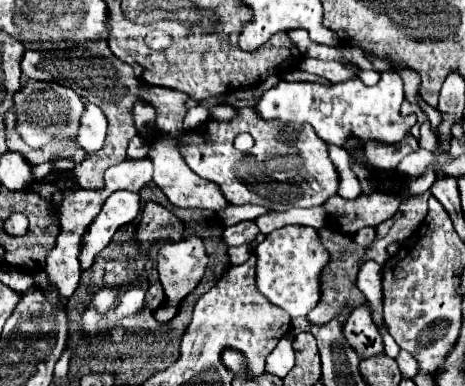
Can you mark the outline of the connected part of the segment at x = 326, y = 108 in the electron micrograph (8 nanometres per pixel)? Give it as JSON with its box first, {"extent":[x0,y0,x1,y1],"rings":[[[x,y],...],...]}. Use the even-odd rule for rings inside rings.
{"extent":[256,72,416,182],"rings":[[[382,72],[382,80],[376,86],[364,86],[364,82],[356,76],[356,78],[348,78],[346,82],[338,82],[338,84],[330,84],[330,86],[322,86],[318,82],[278,82],[274,88],[270,88],[262,100],[256,104],[258,114],[264,116],[264,120],[280,120],[284,122],[284,118],[288,120],[288,100],[298,106],[298,120],[300,122],[310,122],[316,130],[316,134],[328,142],[328,144],[336,144],[340,148],[346,148],[350,138],[356,138],[358,144],[352,150],[352,158],[356,164],[364,164],[364,168],[368,168],[368,172],[372,172],[372,176],[376,176],[378,182],[384,182],[384,178],[396,178],[398,172],[396,170],[376,170],[374,166],[368,164],[368,160],[364,160],[364,146],[368,142],[380,142],[380,144],[398,144],[402,142],[410,128],[416,124],[416,120],[412,116],[402,116],[400,114],[400,104],[404,100],[402,94],[402,80],[400,76],[396,76],[394,72]]]}

